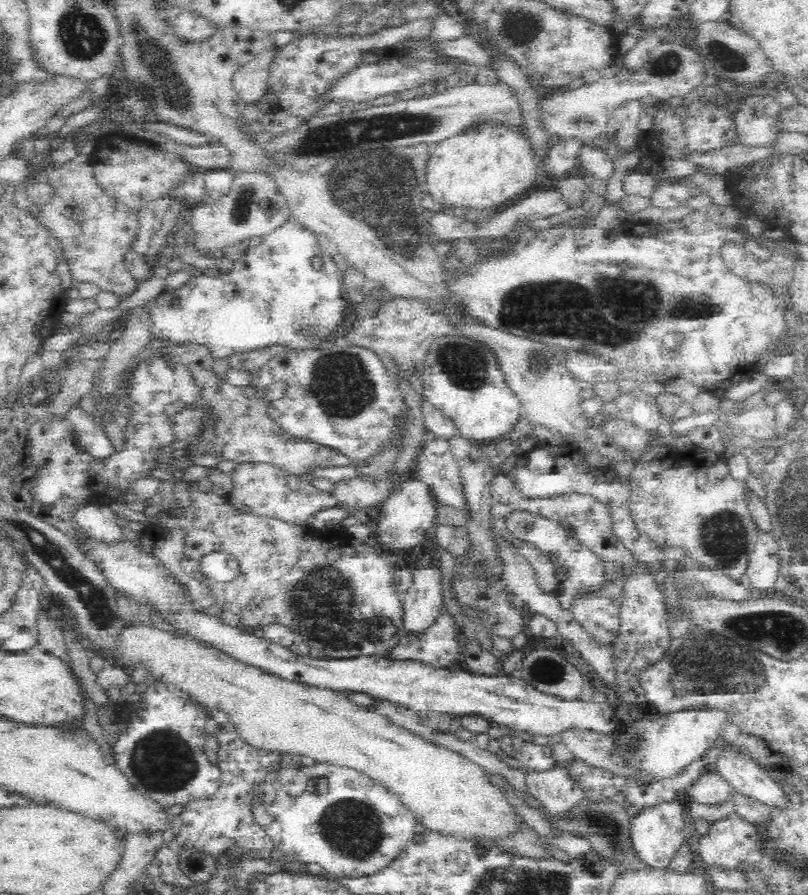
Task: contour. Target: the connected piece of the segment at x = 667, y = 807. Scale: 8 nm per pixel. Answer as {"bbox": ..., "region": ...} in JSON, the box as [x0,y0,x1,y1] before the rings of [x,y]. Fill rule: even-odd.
{"bbox":[630,795,687,869],"region":[[[668,795],[656,806],[644,808],[637,814],[632,813],[630,841],[636,855],[636,861],[654,869],[667,869],[675,858],[676,851],[686,841],[687,817],[685,803],[673,800]]]}

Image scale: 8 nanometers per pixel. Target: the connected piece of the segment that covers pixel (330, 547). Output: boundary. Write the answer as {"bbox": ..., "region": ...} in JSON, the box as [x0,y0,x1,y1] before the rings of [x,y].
{"bbox":[179,497,407,659],"region":[[[222,497],[214,502],[215,513],[211,515],[206,508],[198,508],[194,510],[192,503],[179,503],[182,509],[182,516],[184,517],[184,524],[180,527],[184,535],[184,556],[181,560],[181,567],[191,575],[201,576],[199,564],[201,558],[211,552],[217,550],[233,554],[239,562],[239,573],[233,581],[218,582],[205,580],[207,585],[211,588],[211,595],[214,596],[214,610],[233,622],[235,626],[246,632],[260,632],[260,629],[268,624],[281,624],[287,626],[308,649],[308,654],[318,659],[344,659],[344,658],[358,658],[358,656],[381,656],[385,655],[394,649],[398,642],[407,633],[402,622],[403,608],[402,598],[396,590],[395,572],[400,570],[405,561],[398,553],[384,547],[384,546],[368,546],[368,538],[362,544],[344,544],[342,540],[336,538],[322,538],[322,536],[310,536],[306,534],[306,526],[295,525],[294,523],[286,522],[277,518],[256,516],[250,513],[242,513],[234,506],[231,506],[226,498]]]}

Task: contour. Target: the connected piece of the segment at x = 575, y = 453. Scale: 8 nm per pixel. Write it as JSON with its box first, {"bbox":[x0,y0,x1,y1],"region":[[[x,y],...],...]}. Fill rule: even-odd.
{"bbox":[509,444,667,570],"region":[[[547,444],[517,455],[509,478],[530,499],[552,499],[567,493],[595,497],[611,508],[612,530],[637,562],[652,570],[662,570],[667,554],[635,527],[630,514],[631,485],[624,478],[622,469],[592,460],[579,446]]]}

